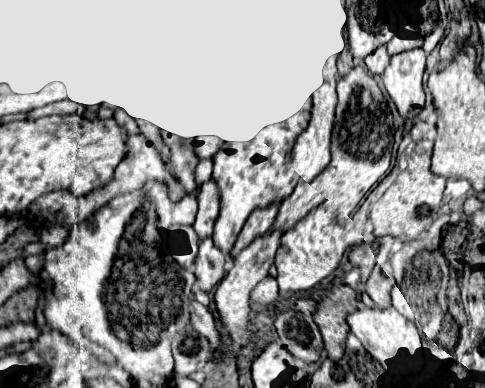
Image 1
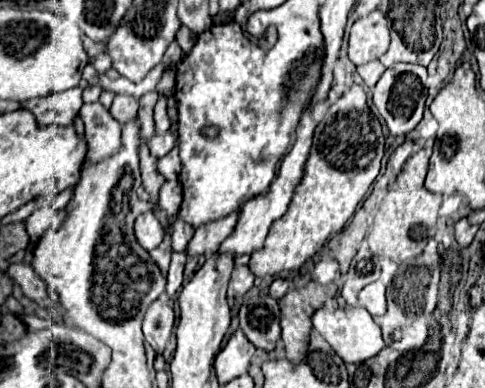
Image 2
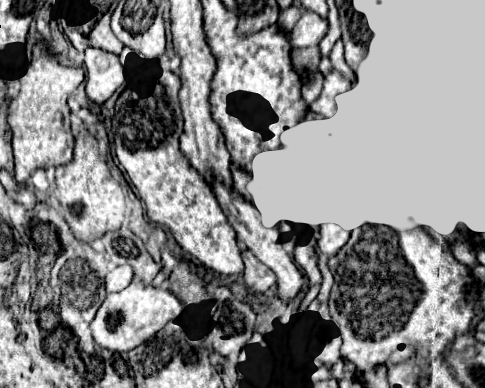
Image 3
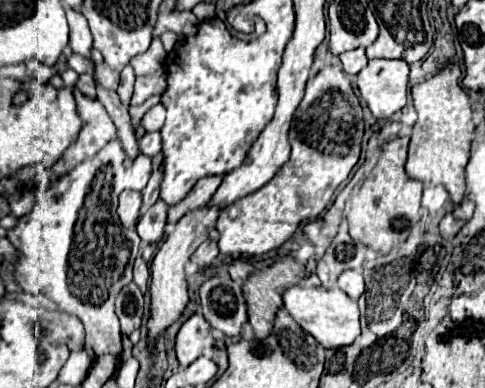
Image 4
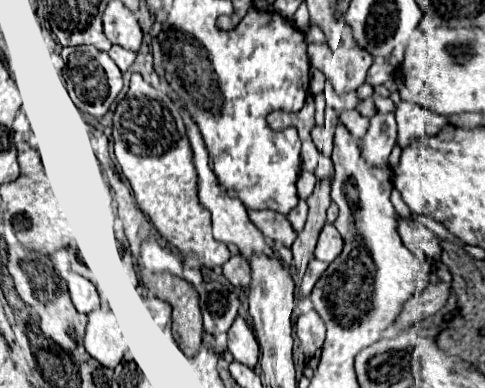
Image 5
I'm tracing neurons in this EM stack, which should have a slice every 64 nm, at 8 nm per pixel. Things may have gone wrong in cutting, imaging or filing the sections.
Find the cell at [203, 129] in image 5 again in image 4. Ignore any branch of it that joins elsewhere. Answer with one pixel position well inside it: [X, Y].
[220, 95]

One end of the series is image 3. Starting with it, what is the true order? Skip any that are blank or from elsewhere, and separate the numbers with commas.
3, 1, 4, 2, 5

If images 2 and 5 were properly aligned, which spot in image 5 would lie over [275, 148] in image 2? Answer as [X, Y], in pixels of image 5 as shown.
[216, 136]

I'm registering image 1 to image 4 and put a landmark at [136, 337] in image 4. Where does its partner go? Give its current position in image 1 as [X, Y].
[198, 376]

